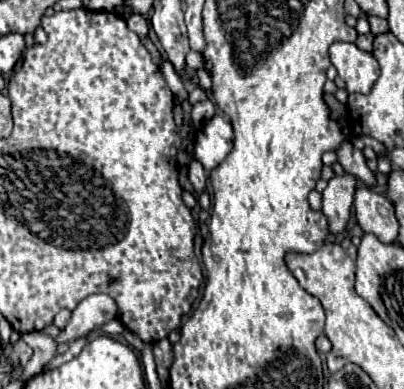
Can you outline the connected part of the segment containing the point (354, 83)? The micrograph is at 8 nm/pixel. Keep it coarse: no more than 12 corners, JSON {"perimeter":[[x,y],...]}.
{"perimeter":[[335,42],[331,64],[347,92],[369,94],[379,76],[373,54]]}

